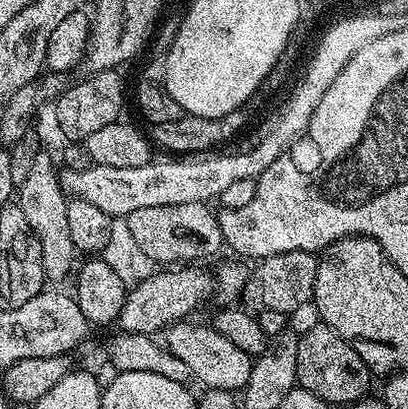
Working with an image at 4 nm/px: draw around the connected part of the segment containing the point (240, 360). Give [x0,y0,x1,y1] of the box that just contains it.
[165,320,253,392]

